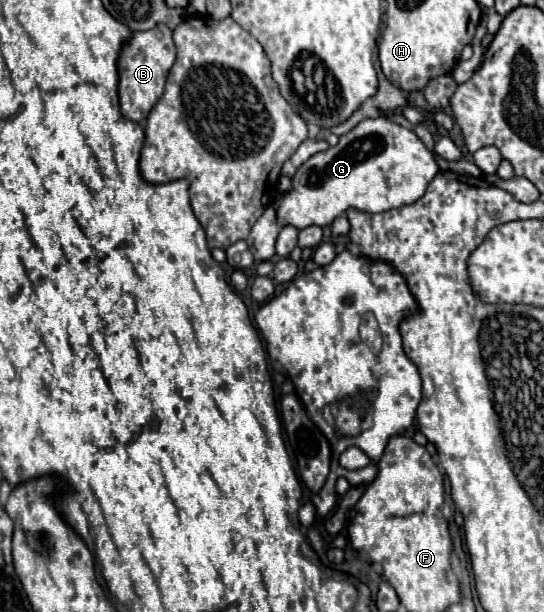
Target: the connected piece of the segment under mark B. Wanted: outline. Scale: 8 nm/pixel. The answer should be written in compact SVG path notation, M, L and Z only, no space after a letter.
M154 26L154 30L132 34L132 38L122 48L118 60L118 72L120 72L118 94L120 94L120 108L126 118L144 124L148 112L164 92L164 84L174 60L176 60L176 46L172 40L172 30L168 26Z

